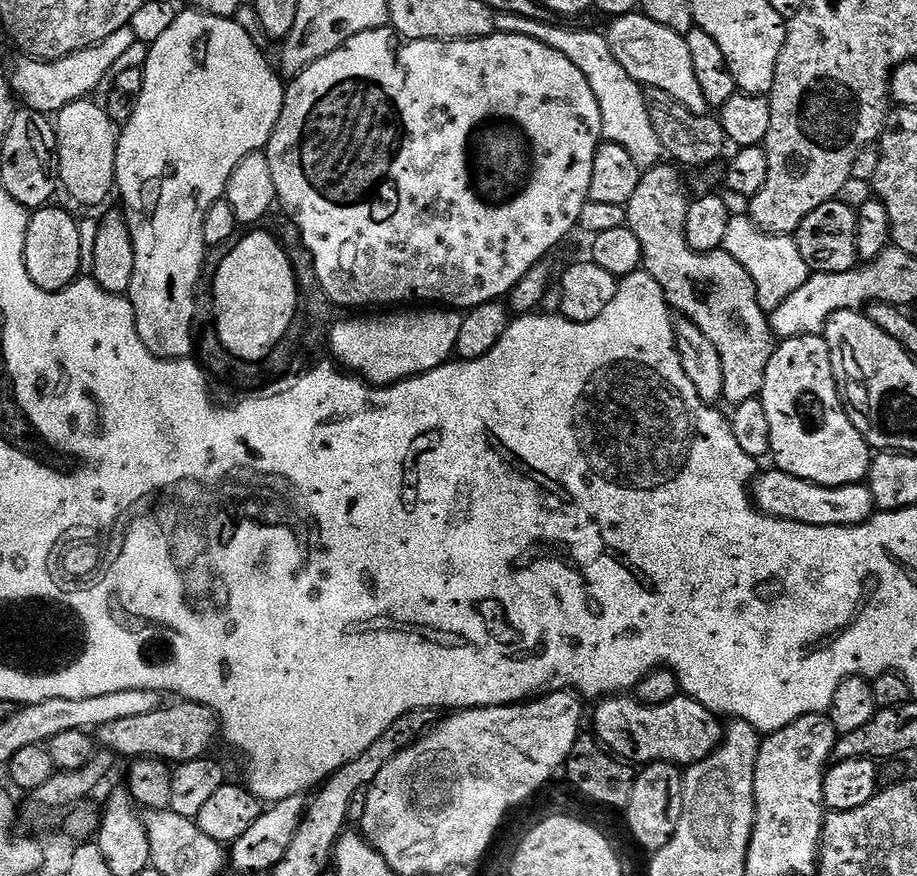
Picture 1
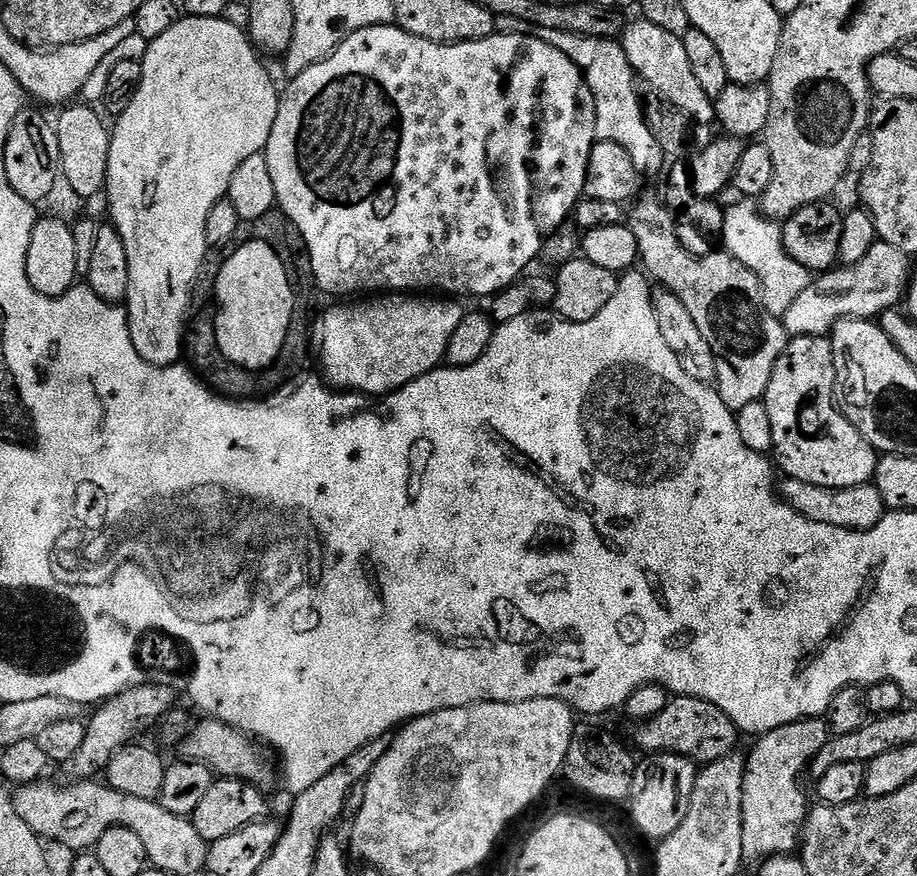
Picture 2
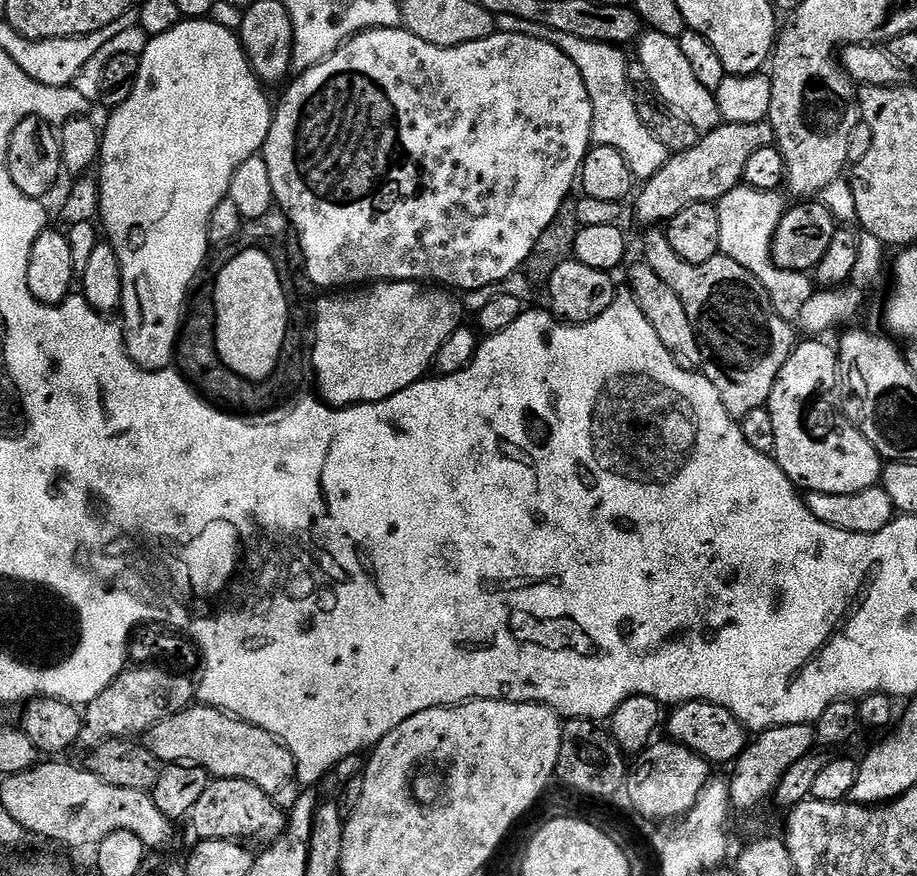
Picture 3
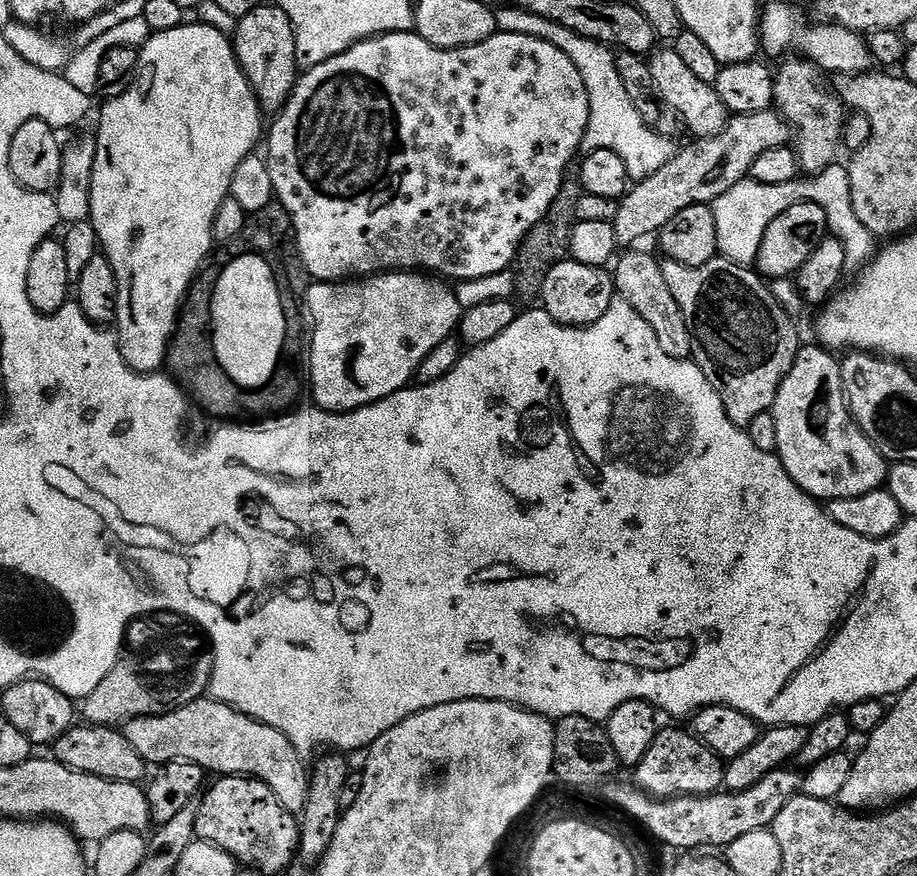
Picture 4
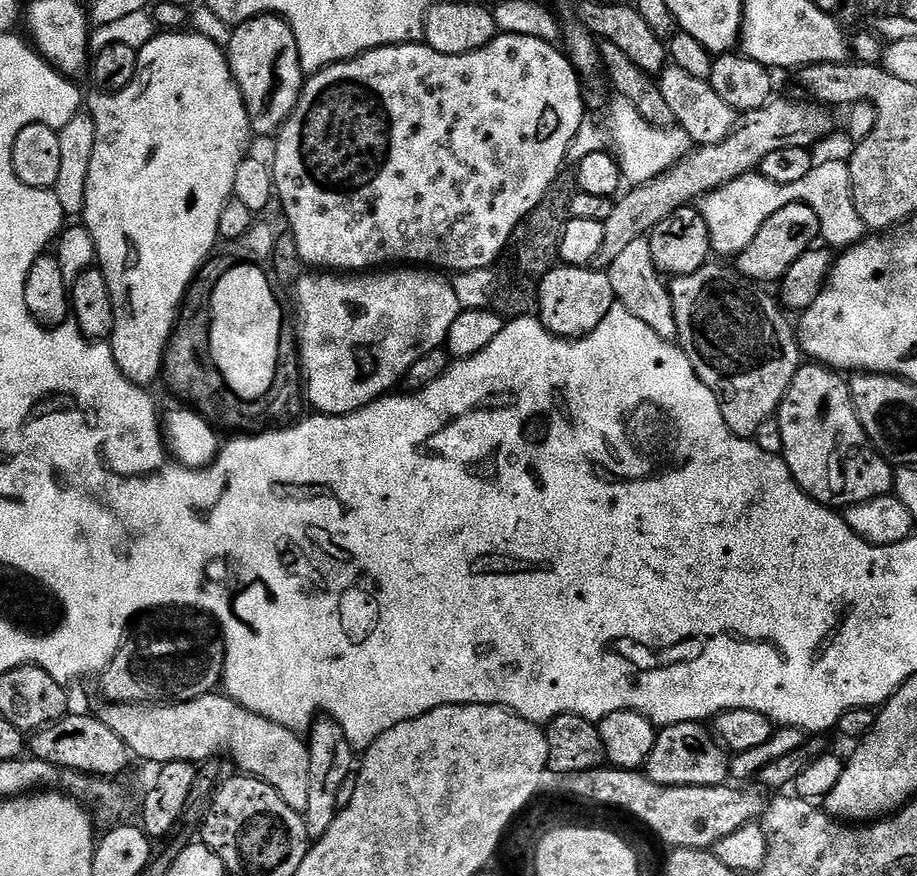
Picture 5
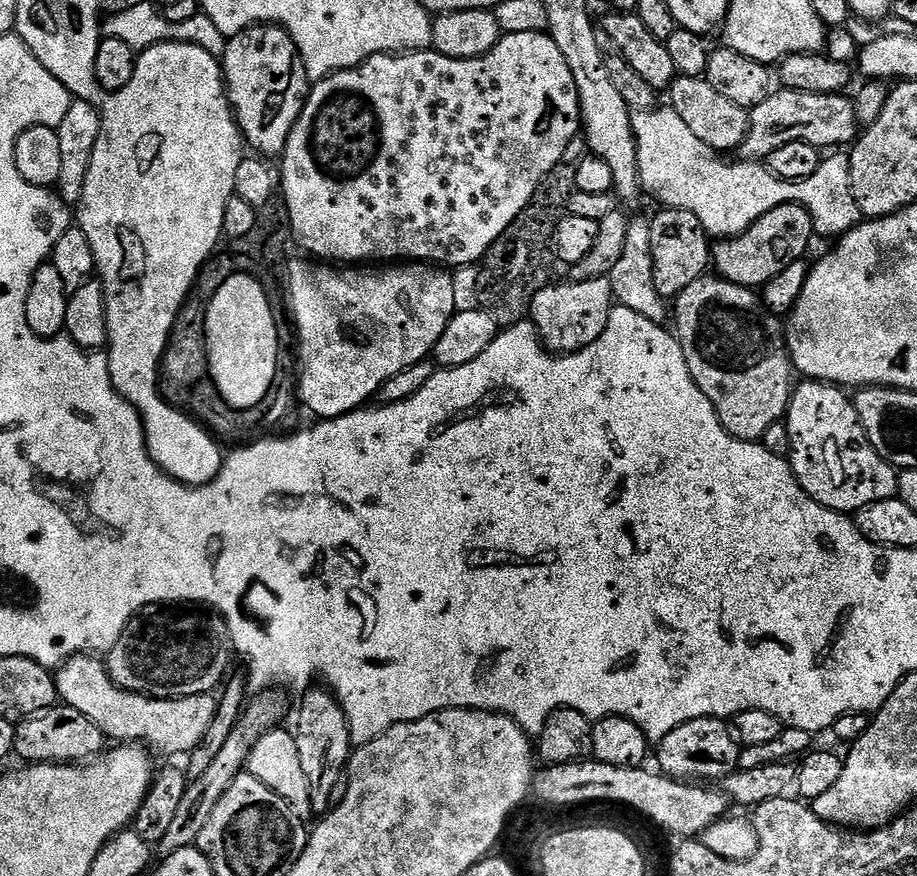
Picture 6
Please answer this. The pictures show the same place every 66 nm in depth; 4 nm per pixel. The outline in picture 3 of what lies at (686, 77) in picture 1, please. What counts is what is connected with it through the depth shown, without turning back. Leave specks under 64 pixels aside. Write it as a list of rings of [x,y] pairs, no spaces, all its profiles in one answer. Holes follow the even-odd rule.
[[[651,30],[645,33],[640,40],[640,64],[644,67],[649,82],[653,84],[651,87],[655,95],[673,112],[679,112],[687,118],[702,134],[720,127],[722,121],[714,92],[698,82],[685,55],[682,54],[679,40],[666,38],[666,34],[658,34]]]

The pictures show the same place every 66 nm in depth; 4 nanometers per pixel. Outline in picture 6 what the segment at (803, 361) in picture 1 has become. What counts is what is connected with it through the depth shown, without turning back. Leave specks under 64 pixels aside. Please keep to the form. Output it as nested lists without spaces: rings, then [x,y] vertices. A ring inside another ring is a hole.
[[[805,379],[800,383],[792,389],[792,400],[786,413],[792,451],[786,459],[792,465],[802,490],[806,490],[806,494],[814,498],[814,502],[845,514],[855,514],[874,502],[893,499],[898,492],[897,469],[884,460],[882,454],[874,450],[870,438],[866,438],[866,430],[860,424],[853,397],[843,387],[822,380]]]

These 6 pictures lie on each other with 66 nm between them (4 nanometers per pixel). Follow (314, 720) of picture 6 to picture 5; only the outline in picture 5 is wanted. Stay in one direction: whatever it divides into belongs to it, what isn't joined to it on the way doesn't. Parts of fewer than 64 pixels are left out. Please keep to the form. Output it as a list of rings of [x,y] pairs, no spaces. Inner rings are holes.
[[[320,718],[313,723],[306,736],[308,753],[310,754],[310,775],[308,776],[306,810],[302,813],[306,822],[306,834],[309,841],[315,842],[330,830],[337,812],[342,807],[342,797],[345,795],[344,783],[354,776],[354,749],[336,725],[335,720]]]

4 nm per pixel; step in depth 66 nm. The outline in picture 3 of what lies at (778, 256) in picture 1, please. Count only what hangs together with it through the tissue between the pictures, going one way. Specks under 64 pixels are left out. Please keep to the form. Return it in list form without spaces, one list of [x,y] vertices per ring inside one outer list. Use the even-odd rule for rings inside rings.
[[[747,186],[727,192],[716,204],[720,223],[720,252],[738,262],[738,266],[746,266],[746,270],[750,270],[750,274],[762,282],[768,291],[770,306],[783,320],[796,322],[799,321],[802,306],[806,306],[812,297],[814,280],[809,273],[784,270],[772,261],[772,239],[786,211],[782,197],[780,192],[763,192]]]

